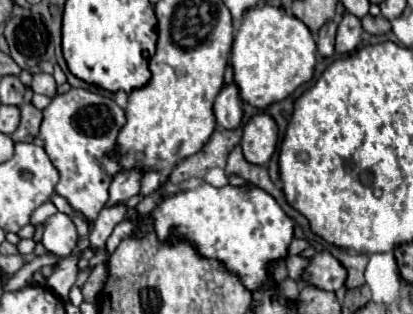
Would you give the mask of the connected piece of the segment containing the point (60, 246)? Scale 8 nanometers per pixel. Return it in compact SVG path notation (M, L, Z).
M55 213L45 223L41 243L51 255L55 255L57 259L63 259L77 247L77 239L79 235L71 217L65 213Z

